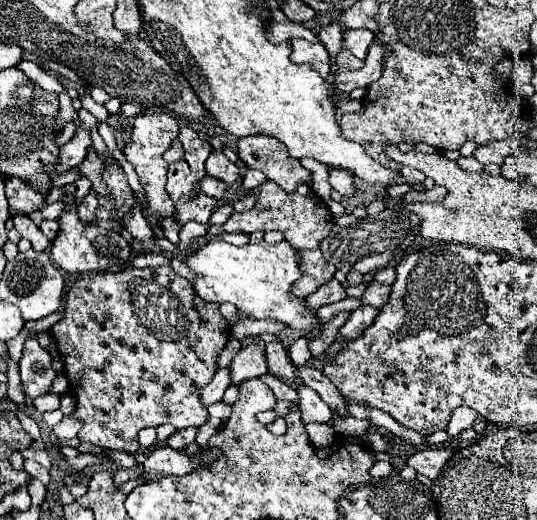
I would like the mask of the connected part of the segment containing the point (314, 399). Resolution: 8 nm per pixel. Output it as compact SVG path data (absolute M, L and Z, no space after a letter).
M300 386L298 396L300 396L300 414L304 424L310 424L310 422L328 424L332 420L332 414L328 412L324 400L320 400L320 396L312 388Z

